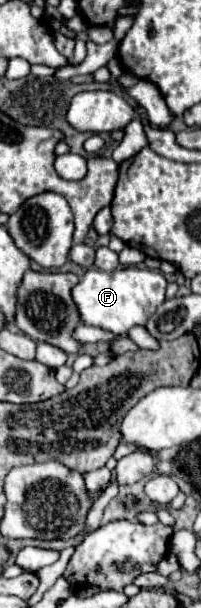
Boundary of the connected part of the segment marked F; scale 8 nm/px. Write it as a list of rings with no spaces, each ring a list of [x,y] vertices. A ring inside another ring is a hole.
[[[92,268],[84,278],[74,286],[72,296],[80,310],[84,324],[110,330],[114,334],[126,334],[134,326],[146,324],[146,320],[156,312],[156,308],[166,298],[166,278],[158,270],[140,270],[140,268],[118,268],[112,272],[100,272]]]

